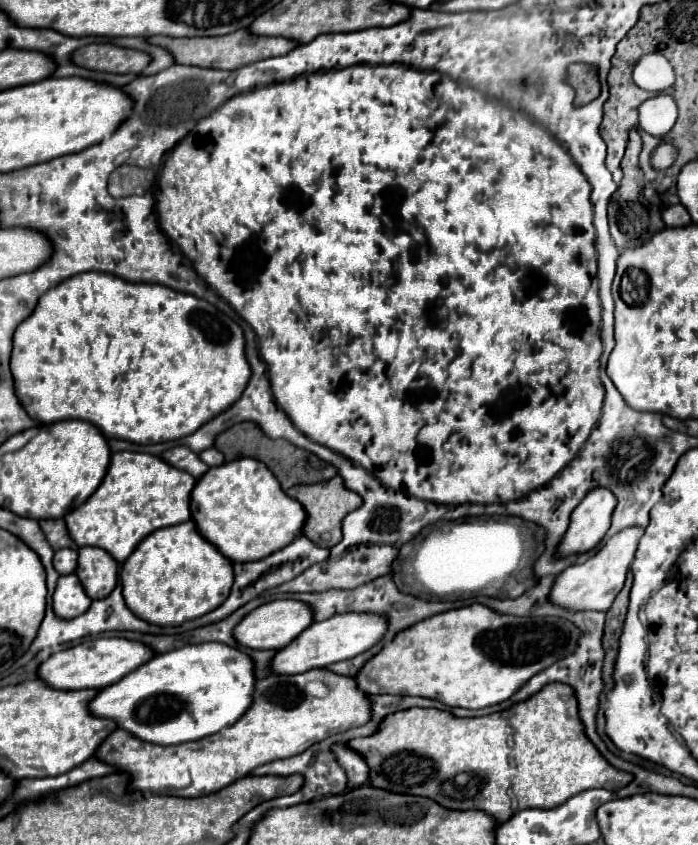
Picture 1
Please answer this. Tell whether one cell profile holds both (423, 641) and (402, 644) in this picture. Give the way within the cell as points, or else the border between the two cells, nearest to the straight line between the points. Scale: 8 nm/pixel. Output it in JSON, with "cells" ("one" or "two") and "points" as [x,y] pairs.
{"cells":"one","points":[[410,635]]}

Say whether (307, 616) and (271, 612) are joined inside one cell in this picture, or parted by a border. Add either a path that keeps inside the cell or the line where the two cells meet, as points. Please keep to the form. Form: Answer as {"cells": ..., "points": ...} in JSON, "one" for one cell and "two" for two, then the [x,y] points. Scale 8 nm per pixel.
{"cells":"one","points":[[287,620],[271,613]]}

